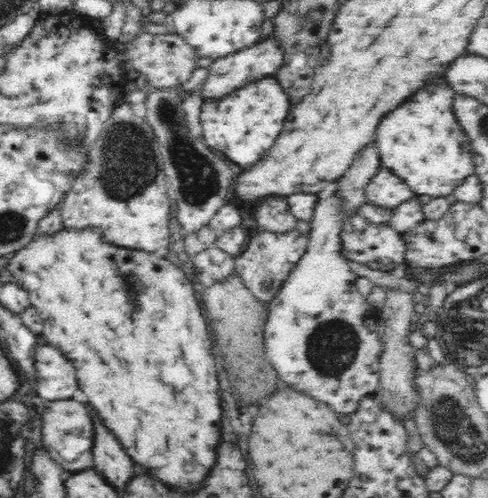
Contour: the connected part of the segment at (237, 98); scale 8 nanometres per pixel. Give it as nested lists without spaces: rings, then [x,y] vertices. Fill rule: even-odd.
[[[262,78],[254,84],[248,84],[222,100],[206,100],[201,105],[200,124],[204,140],[210,148],[220,150],[238,166],[250,166],[274,144],[276,136],[284,126],[284,118],[290,110],[288,96],[274,78]]]

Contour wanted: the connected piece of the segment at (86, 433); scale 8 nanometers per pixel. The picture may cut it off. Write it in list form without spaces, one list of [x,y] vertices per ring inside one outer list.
[[[56,400],[52,402],[46,410],[44,410],[44,416],[42,416],[42,442],[43,446],[49,453],[49,455],[68,473],[84,470],[86,468],[93,468],[93,452],[86,450],[86,452],[76,452],[76,456],[72,460],[68,460],[70,456],[66,452],[62,452],[64,448],[64,438],[68,434],[78,434],[86,440],[92,440],[94,438],[94,431],[92,426],[92,417],[90,416],[90,410],[76,402],[76,400]]]

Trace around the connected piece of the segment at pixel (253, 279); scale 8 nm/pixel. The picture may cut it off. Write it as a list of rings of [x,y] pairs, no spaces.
[[[259,227],[248,233],[245,244],[246,250],[234,256],[235,270],[242,277],[244,287],[252,291],[254,297],[267,305],[284,283],[284,278],[290,274],[290,270],[300,256],[306,252],[306,244],[309,238],[292,228],[288,232],[270,232]]]

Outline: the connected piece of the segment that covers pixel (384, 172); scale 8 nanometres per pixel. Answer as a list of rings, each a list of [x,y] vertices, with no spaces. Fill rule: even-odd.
[[[382,166],[365,188],[367,202],[384,208],[394,209],[415,195],[402,178]]]

